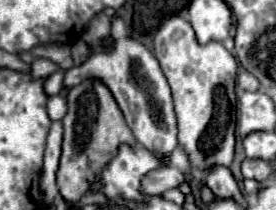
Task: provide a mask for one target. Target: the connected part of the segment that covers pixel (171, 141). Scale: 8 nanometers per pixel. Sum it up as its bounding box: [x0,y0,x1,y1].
[63,16,179,160]

